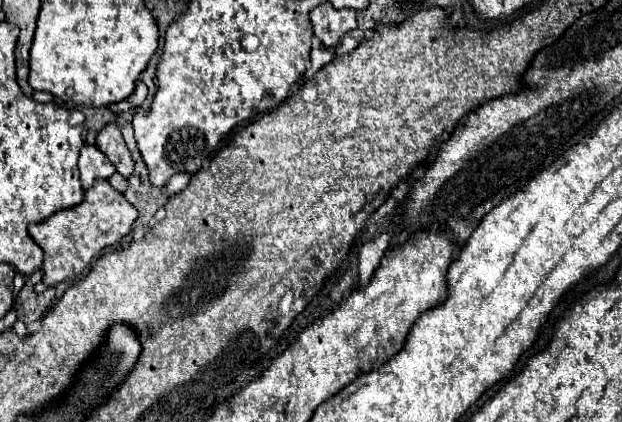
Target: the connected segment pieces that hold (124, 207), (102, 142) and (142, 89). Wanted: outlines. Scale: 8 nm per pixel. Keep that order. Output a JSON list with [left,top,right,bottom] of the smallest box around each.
[[30,180,138,292],[96,124,134,178],[128,81,148,106]]

